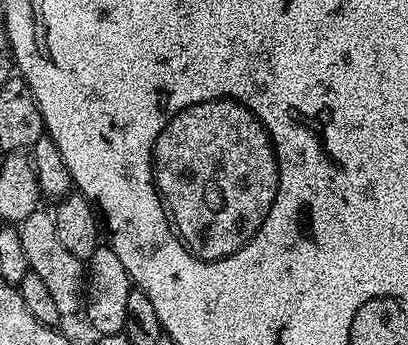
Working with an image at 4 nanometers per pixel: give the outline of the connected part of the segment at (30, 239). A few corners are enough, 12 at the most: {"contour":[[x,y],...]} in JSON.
{"contour":[[38,208],[17,226],[30,271],[62,316],[82,309],[87,270]]}

